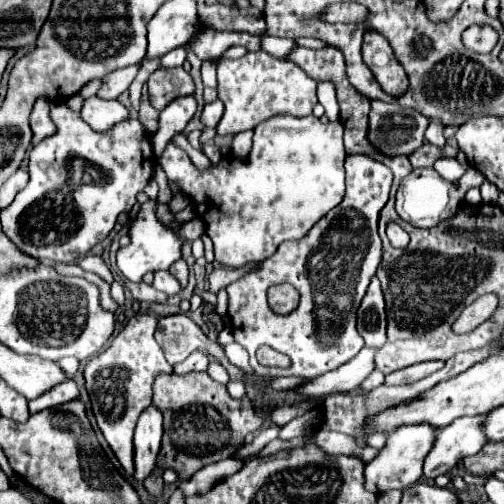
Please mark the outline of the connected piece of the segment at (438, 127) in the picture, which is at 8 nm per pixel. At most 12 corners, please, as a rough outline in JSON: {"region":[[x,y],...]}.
{"region":[[437,121],[427,127],[427,141],[443,149],[443,125]]}

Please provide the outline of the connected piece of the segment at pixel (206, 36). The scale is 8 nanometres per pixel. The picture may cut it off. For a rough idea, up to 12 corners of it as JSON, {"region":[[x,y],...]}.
{"region":[[201,29],[189,43],[199,59],[217,61],[229,47],[261,49],[249,33]]}

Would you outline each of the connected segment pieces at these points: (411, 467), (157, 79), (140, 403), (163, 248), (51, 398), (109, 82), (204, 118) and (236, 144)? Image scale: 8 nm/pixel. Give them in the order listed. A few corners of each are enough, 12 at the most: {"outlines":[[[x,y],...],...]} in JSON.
{"outlines":[[[405,425],[365,465],[365,489],[385,493],[421,479],[437,431]],[[183,67],[157,69],[149,81],[149,103],[165,109],[173,99],[193,95]],[[133,315],[83,371],[97,425],[129,477],[133,427],[171,365],[157,317]],[[147,199],[131,219],[117,267],[139,283],[181,257],[179,235]],[[73,379],[29,401],[29,411],[59,407],[79,397]],[[143,61],[103,78],[96,95],[118,98],[129,88]],[[217,101],[205,105],[201,123],[215,127],[223,115],[223,103]],[[253,131],[235,135],[231,153],[237,161],[249,157]]]}

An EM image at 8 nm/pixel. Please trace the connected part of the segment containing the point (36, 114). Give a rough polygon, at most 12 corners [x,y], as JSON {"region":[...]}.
{"region":[[37,99],[31,111],[33,143],[55,133],[49,101]]}

